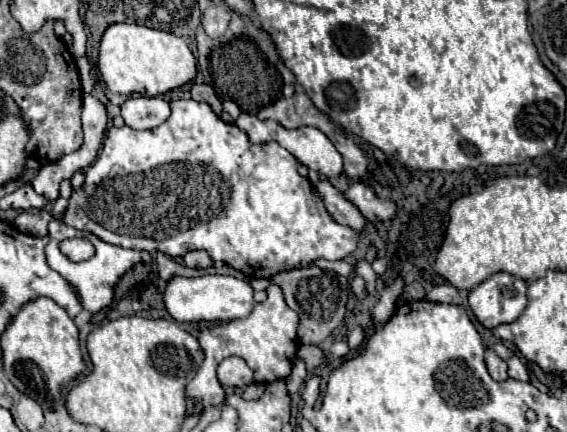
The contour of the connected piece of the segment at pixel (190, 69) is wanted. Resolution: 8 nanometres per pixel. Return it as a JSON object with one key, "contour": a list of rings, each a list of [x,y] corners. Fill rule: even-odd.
{"contour":[[[126,22],[112,24],[104,32],[100,42],[98,68],[108,90],[124,96],[130,94],[158,96],[174,88],[180,88],[196,78],[196,58],[182,38],[170,32]]]}

